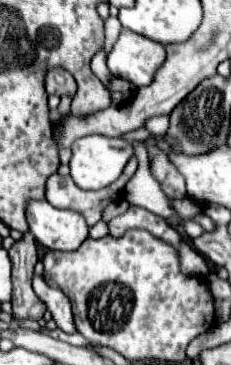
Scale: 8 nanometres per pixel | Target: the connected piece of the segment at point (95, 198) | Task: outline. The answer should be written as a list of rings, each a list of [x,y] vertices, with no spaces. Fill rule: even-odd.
[[[131,159],[131,163],[127,163],[121,179],[117,179],[117,183],[105,187],[105,189],[97,189],[97,191],[85,191],[85,189],[57,189],[57,191],[47,191],[45,197],[47,201],[57,207],[57,209],[77,209],[85,215],[89,225],[95,225],[101,219],[103,209],[121,199],[123,197],[123,187],[125,183],[133,177],[137,169],[137,159]]]

